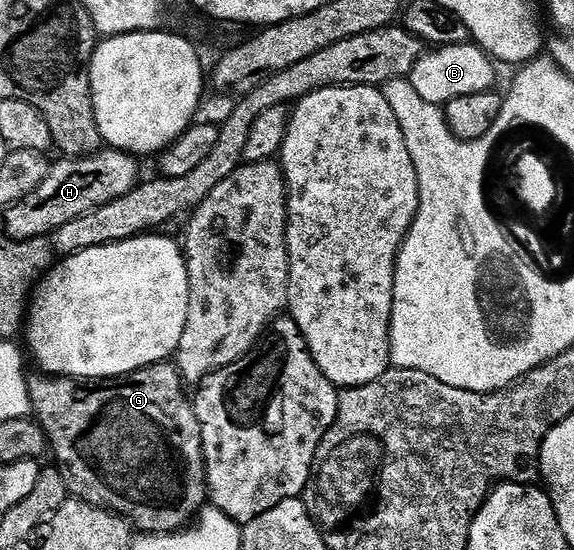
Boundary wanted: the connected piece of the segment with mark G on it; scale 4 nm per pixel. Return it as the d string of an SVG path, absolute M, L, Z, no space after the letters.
M170 361L154 362L152 366L134 370L132 374L122 374L119 378L104 378L102 380L56 378L42 372L35 372L28 377L27 387L31 393L31 409L34 421L38 422L45 432L50 453L52 455L55 453L56 460L54 459L54 461L57 463L57 469L63 474L67 493L70 497L80 498L83 502L120 514L131 523L136 531L145 534L172 534L174 530L184 529L203 509L209 495L207 493L207 465L203 459L201 428L195 415L195 407L189 401L188 394L186 396L183 392L185 383L179 375L178 366Z

